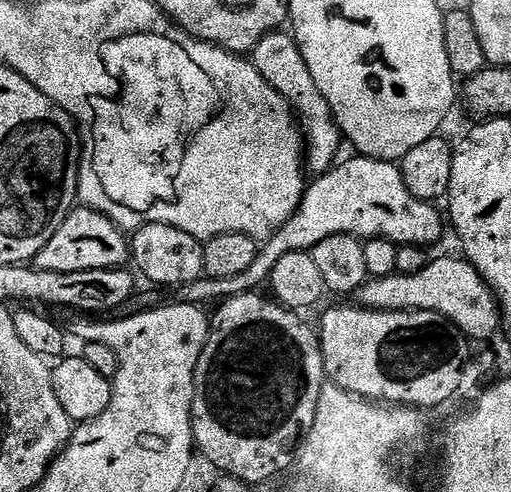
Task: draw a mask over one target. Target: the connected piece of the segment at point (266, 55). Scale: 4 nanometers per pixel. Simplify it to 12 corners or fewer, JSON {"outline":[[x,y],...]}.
{"outline":[[295,35],[252,47],[258,74],[292,107],[307,171],[337,163],[342,133]]}

